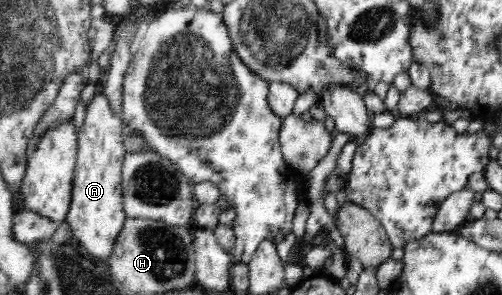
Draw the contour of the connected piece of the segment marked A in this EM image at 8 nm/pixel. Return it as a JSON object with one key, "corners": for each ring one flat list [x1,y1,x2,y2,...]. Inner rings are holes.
{"corners":[[97,93,88,105,87,117,78,132,78,153,74,168,74,179,72,186,72,201,66,214,66,222,73,233,73,240,81,247,89,257,97,258,107,263,110,254,113,253,113,243,117,235,123,229,126,213,124,210,124,194,122,187,122,171,126,149,123,145,123,119,115,116,108,106,107,97,104,93]]}

